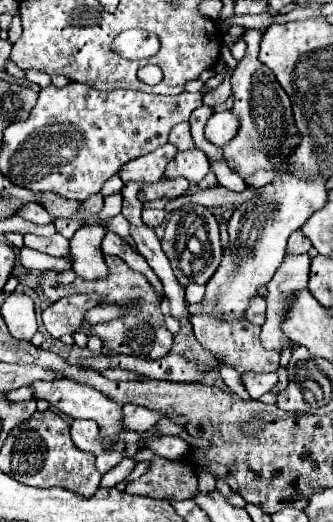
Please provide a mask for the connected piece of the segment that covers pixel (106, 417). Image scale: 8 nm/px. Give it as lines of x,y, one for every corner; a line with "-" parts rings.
53,379
53,381
35,381
29,385
31,391
33,391
33,397
35,399
45,399
49,401
57,411
69,415
71,419
93,419
97,421
97,425
101,427
103,431
103,437
105,437
105,443
119,443
119,439
115,437
117,433
123,431
121,427
121,405
107,399
103,393
87,387
87,385
81,385
81,383
75,383
71,379

